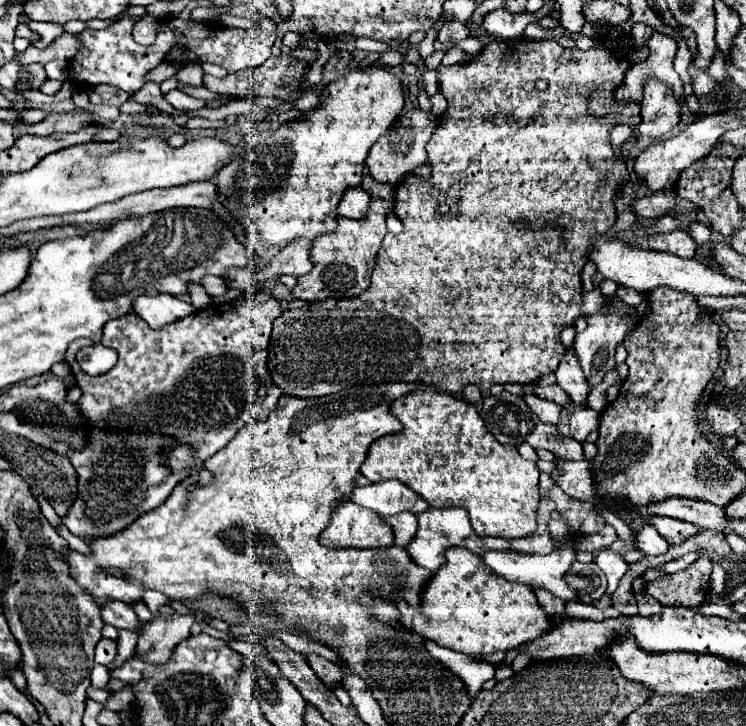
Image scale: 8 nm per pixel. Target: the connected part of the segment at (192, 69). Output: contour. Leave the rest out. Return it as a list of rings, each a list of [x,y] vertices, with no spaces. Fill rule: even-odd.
[[[184,64],[176,72],[176,78],[178,78],[176,88],[182,88],[182,86],[198,88],[198,86],[202,86],[202,76],[204,76],[204,72],[202,72],[200,64]]]

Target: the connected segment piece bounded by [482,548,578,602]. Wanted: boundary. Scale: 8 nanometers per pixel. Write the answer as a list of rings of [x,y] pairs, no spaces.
[[[560,548],[560,550],[554,550],[546,556],[538,556],[538,554],[518,554],[518,552],[486,552],[482,554],[482,560],[486,566],[490,566],[498,576],[510,580],[510,582],[522,582],[522,584],[528,584],[532,588],[544,588],[544,590],[550,590],[554,596],[566,600],[566,602],[572,602],[572,600],[578,600],[576,596],[576,590],[570,588],[570,584],[566,584],[564,576],[570,572],[572,568],[572,562],[576,560],[576,550],[572,548]]]

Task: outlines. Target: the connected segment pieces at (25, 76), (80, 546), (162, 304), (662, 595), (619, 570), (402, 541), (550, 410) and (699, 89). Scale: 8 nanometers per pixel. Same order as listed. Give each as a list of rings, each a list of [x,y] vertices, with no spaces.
[[[28,64],[24,66],[24,72],[20,72],[20,82],[22,84],[30,84],[34,90],[40,88],[40,84],[44,84],[48,80],[44,64]]]
[[[58,524],[58,528],[56,528],[56,532],[68,542],[68,546],[72,548],[72,550],[78,550],[78,552],[90,552],[88,550],[88,546],[86,546],[86,542],[82,540],[82,538],[78,538],[78,536],[74,536],[64,524]]]
[[[146,292],[144,296],[136,298],[136,304],[132,304],[132,308],[154,330],[174,320],[186,318],[196,310],[192,304],[182,302],[176,296],[168,296],[166,292]]]
[[[698,556],[686,570],[668,574],[660,580],[646,584],[646,594],[656,598],[664,606],[690,606],[698,608],[708,598],[712,562],[706,556]]]
[[[600,550],[596,554],[596,560],[598,568],[606,574],[606,580],[608,580],[608,586],[606,586],[606,594],[612,596],[614,590],[618,588],[618,580],[624,576],[624,572],[628,570],[628,564],[624,562],[624,558],[614,552],[614,550]]]
[[[402,512],[398,516],[388,516],[384,518],[392,530],[394,530],[394,536],[396,536],[396,544],[400,546],[408,546],[412,542],[412,538],[416,536],[416,530],[418,530],[418,524],[416,524],[416,514],[412,512]]]
[[[526,384],[524,386],[524,390],[526,390],[524,402],[532,408],[532,412],[540,420],[544,420],[544,424],[558,424],[558,420],[560,420],[560,406],[550,402],[550,400],[542,400],[542,398],[534,396],[534,392],[532,392],[534,388],[536,388],[536,384]]]
[[[690,64],[690,72],[692,72],[694,94],[696,94],[696,96],[710,96],[710,94],[714,92],[716,80],[714,80],[712,76],[708,76],[706,72],[696,72],[696,68],[692,68],[692,64]]]

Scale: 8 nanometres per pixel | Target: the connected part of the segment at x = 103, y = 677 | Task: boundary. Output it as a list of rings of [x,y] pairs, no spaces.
[[[96,664],[94,670],[92,670],[92,686],[104,690],[104,688],[108,686],[108,682],[110,682],[110,678],[108,678],[108,670],[106,670],[104,666]]]

